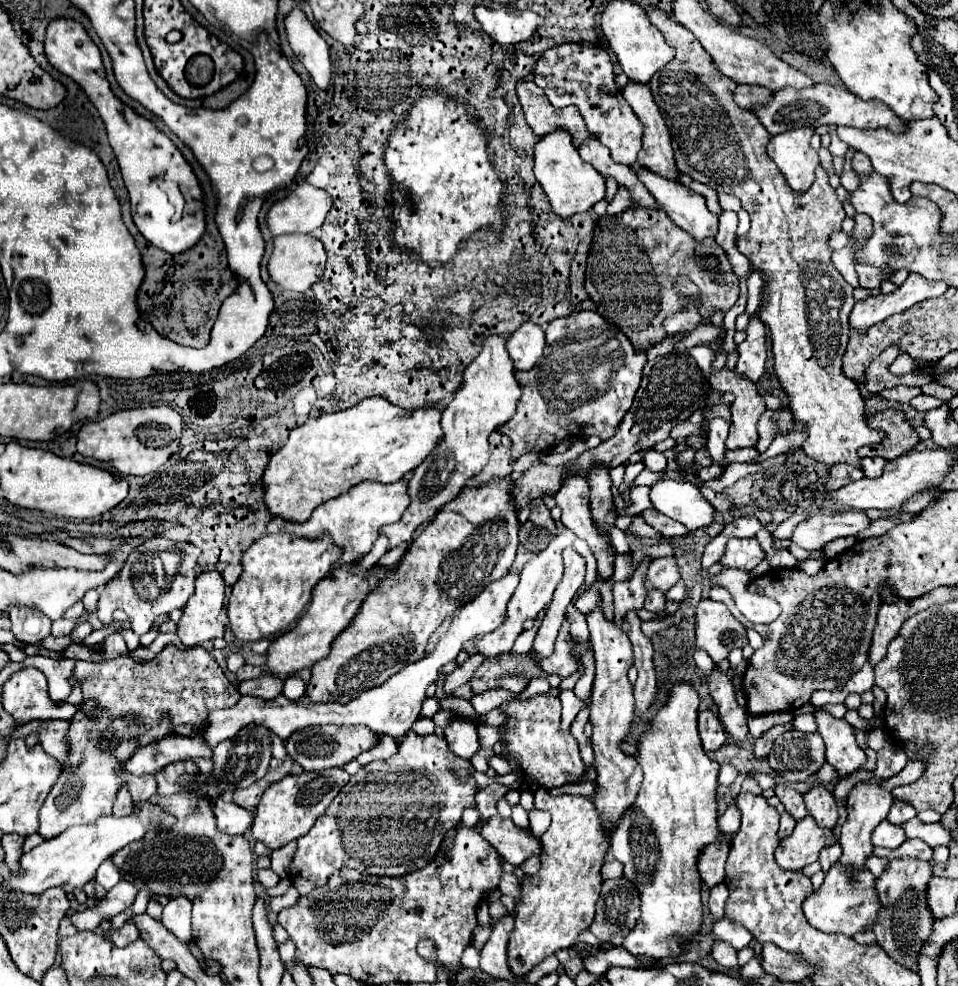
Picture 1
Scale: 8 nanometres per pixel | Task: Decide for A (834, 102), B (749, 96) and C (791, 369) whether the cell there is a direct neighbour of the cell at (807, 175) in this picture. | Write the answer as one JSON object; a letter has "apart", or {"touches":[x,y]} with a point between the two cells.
{"A":{"touches":[793,128]},"B":"apart","C":{"touches":[784,176]}}

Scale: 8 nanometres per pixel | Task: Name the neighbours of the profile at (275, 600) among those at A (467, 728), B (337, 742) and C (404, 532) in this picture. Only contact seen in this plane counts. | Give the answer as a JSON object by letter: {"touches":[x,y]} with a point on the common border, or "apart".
{"A":"apart","B":"apart","C":"apart"}

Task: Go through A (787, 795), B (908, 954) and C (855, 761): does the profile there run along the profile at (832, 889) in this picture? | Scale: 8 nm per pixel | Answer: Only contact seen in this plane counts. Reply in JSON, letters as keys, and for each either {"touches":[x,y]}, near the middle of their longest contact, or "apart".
{"A":"apart","B":{"touches":[879,903]},"C":"apart"}

